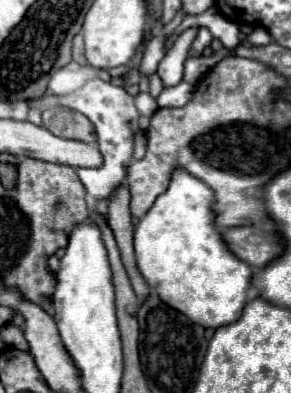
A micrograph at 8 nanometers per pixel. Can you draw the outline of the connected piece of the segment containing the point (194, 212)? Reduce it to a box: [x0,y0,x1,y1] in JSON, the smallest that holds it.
[134,168,254,328]

